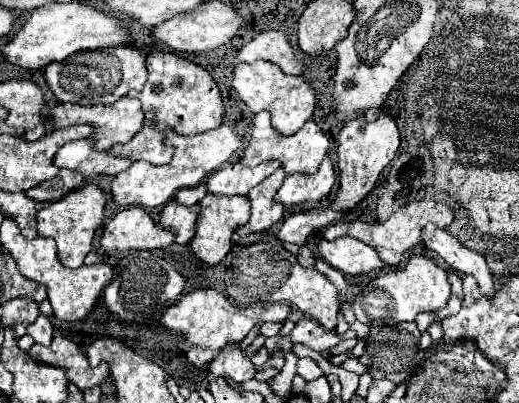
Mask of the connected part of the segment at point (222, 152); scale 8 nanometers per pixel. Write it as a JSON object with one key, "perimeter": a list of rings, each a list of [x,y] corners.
{"perimeter":[[[222,123],[218,129],[200,133],[196,137],[176,135],[176,131],[172,131],[172,133],[168,133],[166,143],[174,145],[174,157],[168,165],[144,167],[144,161],[136,161],[128,171],[122,171],[114,177],[114,181],[110,185],[110,193],[114,195],[114,201],[118,205],[122,205],[122,207],[128,207],[128,205],[158,207],[158,205],[170,201],[176,195],[176,191],[180,191],[184,187],[200,185],[212,171],[218,171],[224,163],[228,163],[244,147],[244,137],[236,133],[234,125]]]}

